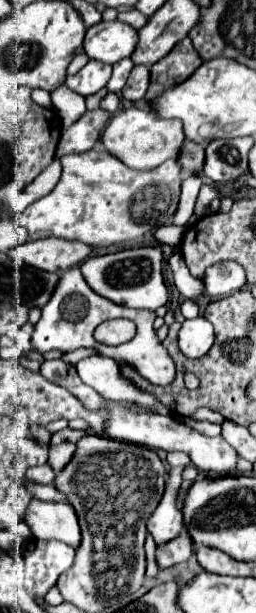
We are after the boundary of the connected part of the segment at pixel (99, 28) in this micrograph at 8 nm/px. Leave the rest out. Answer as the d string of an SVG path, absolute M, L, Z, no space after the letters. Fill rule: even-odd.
M115 20L115 22L99 22L87 28L85 34L85 54L93 60L115 64L123 58L129 58L135 50L139 34L135 28Z

